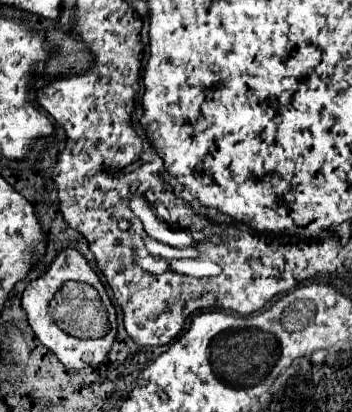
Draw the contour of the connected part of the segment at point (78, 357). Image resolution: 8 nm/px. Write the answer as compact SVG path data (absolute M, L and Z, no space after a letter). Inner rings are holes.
M72 249L72 253L70 253L70 251L58 253L58 257L54 259L54 263L48 267L48 271L46 271L42 277L38 277L36 281L32 281L32 283L24 289L22 307L24 307L24 311L26 311L26 315L28 315L30 327L34 329L36 337L40 339L40 343L46 345L46 347L60 359L60 363L62 363L64 367L68 367L68 369L84 369L84 367L88 367L88 365L98 365L98 363L104 361L104 357L106 357L108 351L112 349L112 343L114 343L114 339L116 339L116 313L114 313L114 307L112 307L112 303L110 303L110 299L108 299L108 295L106 295L106 291L104 291L104 285L100 283L98 275L92 271L92 267L88 265L88 261L86 261L76 249ZM66 281L84 281L84 283L92 285L92 287L100 293L100 297L102 297L108 313L110 313L110 323L112 323L112 329L110 329L108 335L104 335L102 339L78 339L78 337L72 337L72 335L64 333L64 331L54 323L54 319L52 319L52 315L50 315L50 311L48 311L48 303L54 299L56 291L60 291L60 287L62 287Z

